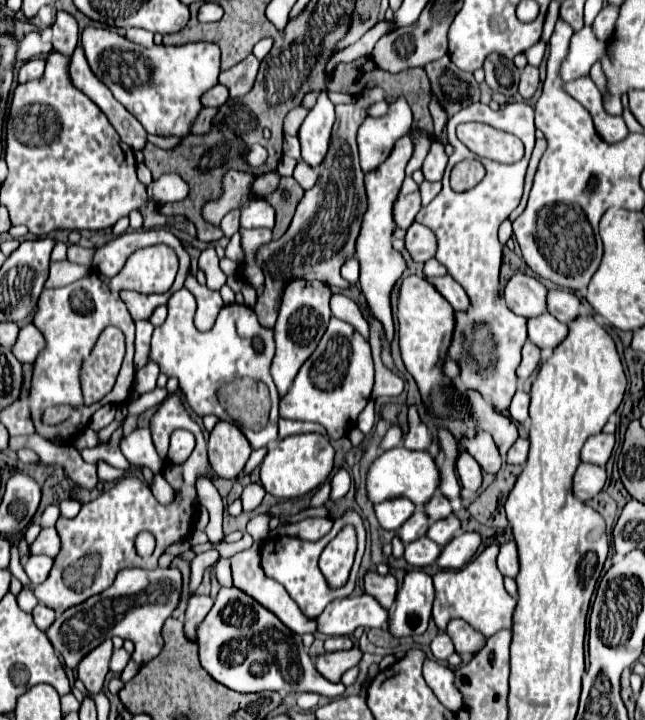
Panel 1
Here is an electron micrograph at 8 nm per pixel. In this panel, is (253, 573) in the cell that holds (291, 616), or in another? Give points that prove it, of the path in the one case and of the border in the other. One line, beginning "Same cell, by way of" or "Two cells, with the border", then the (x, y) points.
Same cell, by way of (267, 596)

